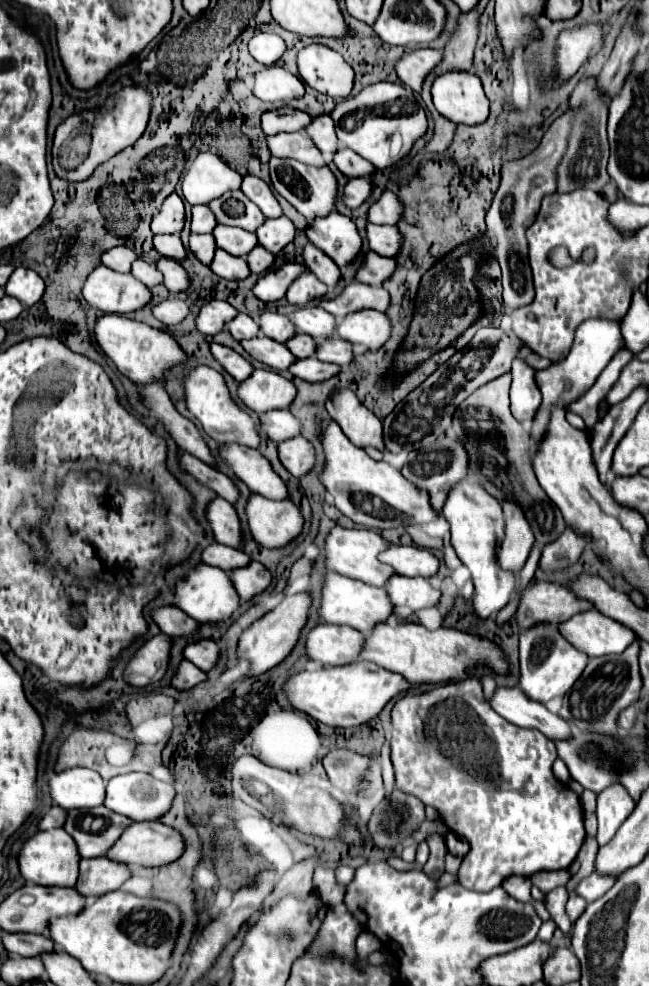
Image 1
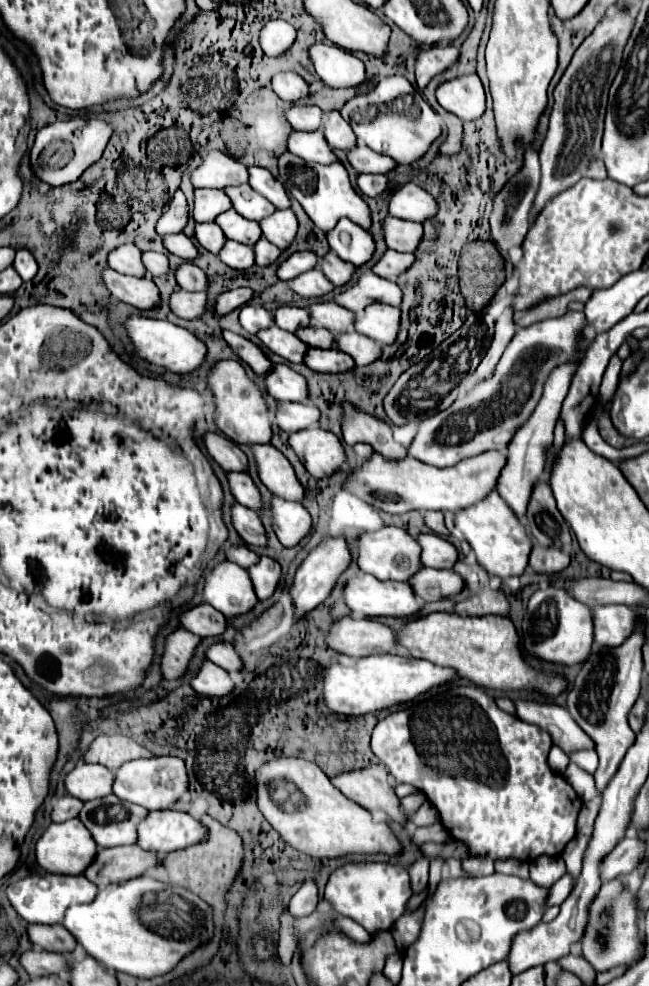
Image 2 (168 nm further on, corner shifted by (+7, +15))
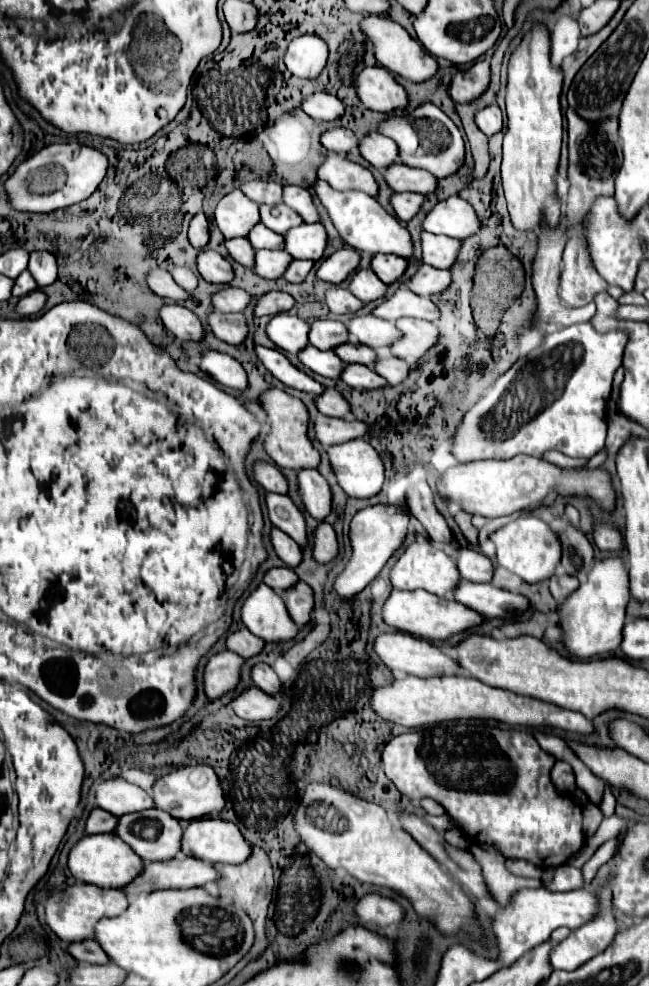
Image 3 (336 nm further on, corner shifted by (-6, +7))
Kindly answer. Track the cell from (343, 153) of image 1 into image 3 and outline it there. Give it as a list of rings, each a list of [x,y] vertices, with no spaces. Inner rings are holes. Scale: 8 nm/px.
[[[403,163],[389,165],[383,171],[383,177],[393,191],[415,191],[415,193],[427,195],[427,193],[433,193],[437,185],[437,179],[431,177],[431,173]]]

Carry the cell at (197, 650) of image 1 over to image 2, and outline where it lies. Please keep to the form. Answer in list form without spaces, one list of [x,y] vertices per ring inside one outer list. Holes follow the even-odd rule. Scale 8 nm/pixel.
[[[214,643],[214,645],[208,645],[206,649],[206,657],[220,665],[222,669],[226,669],[228,673],[238,673],[244,669],[244,663],[240,659],[240,655],[236,653],[236,649],[232,647],[232,643]]]

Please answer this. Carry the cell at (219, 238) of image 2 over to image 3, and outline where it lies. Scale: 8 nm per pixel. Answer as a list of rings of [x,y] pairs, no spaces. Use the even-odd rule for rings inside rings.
[[[237,237],[237,239],[229,239],[225,241],[225,247],[229,251],[229,255],[241,263],[243,267],[251,267],[251,257],[255,253],[255,249],[251,247],[251,243],[245,237]]]

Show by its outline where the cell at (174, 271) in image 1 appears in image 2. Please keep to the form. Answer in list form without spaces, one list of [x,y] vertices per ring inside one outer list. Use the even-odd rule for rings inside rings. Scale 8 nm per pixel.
[[[194,263],[180,265],[176,269],[176,279],[178,279],[178,285],[186,291],[208,291],[208,287],[210,287],[206,273],[200,267],[196,267]]]

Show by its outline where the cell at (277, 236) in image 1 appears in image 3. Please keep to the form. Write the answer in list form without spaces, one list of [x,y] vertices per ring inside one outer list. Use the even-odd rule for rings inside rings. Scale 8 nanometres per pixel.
[[[303,223],[299,227],[293,227],[285,233],[285,251],[293,259],[311,259],[319,261],[325,251],[327,235],[321,223]]]

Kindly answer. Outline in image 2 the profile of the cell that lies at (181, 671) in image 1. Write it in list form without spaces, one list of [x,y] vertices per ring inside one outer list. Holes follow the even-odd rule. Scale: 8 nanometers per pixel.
[[[206,661],[200,673],[192,679],[192,689],[206,697],[226,697],[234,691],[234,681],[230,679],[228,671]]]

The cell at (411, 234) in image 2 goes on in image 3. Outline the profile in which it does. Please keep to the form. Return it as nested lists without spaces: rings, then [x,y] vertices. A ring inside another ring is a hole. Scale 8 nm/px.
[[[421,231],[421,247],[423,247],[423,263],[429,263],[437,269],[449,269],[457,257],[459,239]]]

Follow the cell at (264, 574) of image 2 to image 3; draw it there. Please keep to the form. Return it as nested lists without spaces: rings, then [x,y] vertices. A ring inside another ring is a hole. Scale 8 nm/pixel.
[[[297,581],[293,587],[283,591],[283,601],[287,607],[287,613],[297,625],[305,625],[313,615],[313,591],[307,583]]]

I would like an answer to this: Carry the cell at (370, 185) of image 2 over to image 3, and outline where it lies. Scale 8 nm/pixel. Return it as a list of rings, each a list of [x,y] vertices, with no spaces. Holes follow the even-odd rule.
[[[393,193],[391,195],[391,207],[395,209],[397,217],[401,221],[409,221],[421,207],[423,203],[423,195],[419,193]]]

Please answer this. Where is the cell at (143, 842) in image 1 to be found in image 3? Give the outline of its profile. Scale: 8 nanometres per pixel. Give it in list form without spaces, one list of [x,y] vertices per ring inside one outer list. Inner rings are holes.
[[[197,819],[181,837],[181,853],[211,863],[239,863],[247,859],[249,845],[231,821]]]

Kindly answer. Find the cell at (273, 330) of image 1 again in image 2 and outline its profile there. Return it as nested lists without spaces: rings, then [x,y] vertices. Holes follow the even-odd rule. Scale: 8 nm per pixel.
[[[282,305],[274,311],[274,321],[280,329],[296,333],[298,327],[308,327],[310,325],[310,313],[306,313],[304,307]]]

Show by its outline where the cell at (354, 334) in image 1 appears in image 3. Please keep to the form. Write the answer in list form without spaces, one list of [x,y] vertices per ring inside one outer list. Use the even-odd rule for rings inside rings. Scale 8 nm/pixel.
[[[403,317],[395,321],[397,329],[403,333],[401,339],[397,339],[395,343],[391,343],[389,351],[395,357],[407,359],[409,363],[415,363],[419,357],[423,357],[423,353],[435,345],[435,325],[423,319],[413,319],[413,317]]]

